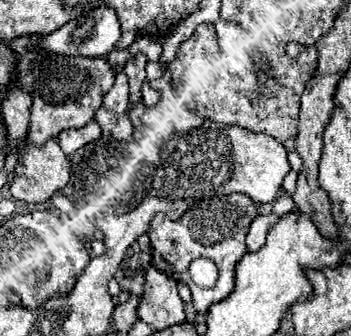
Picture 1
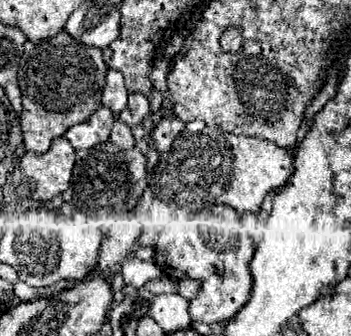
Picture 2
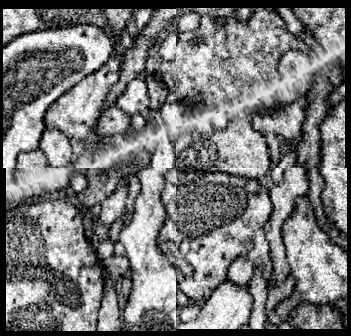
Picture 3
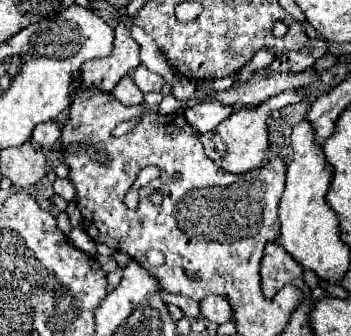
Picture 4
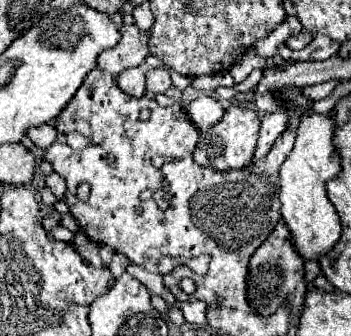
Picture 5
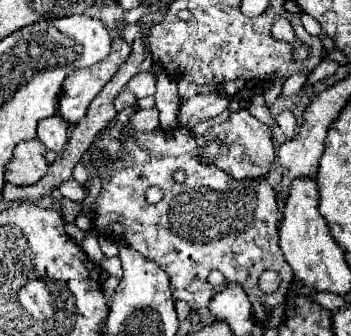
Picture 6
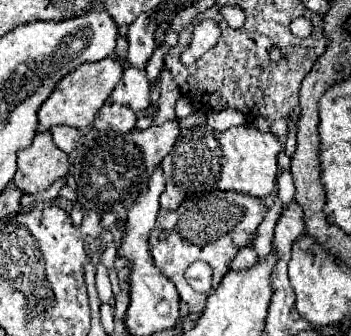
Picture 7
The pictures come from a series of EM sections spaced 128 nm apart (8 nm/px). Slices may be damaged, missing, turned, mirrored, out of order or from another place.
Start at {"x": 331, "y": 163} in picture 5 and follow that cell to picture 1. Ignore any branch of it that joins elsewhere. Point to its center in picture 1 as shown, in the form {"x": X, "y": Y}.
{"x": 347, "y": 296}

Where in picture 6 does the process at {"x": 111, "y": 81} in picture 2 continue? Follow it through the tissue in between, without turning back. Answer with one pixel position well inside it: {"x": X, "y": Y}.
{"x": 144, "y": 85}

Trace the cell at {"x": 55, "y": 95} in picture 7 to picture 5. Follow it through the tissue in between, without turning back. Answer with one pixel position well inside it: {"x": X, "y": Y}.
{"x": 134, "y": 48}

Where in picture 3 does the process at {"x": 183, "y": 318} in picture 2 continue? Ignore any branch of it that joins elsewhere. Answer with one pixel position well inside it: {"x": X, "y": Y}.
{"x": 158, "y": 305}

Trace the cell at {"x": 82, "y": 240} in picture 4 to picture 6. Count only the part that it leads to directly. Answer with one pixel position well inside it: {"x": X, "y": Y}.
{"x": 90, "y": 246}

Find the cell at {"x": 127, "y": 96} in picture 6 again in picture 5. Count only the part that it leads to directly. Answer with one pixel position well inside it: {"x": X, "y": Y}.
{"x": 131, "y": 81}

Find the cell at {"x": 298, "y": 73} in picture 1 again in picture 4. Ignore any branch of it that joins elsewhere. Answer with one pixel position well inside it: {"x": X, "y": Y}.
{"x": 237, "y": 19}

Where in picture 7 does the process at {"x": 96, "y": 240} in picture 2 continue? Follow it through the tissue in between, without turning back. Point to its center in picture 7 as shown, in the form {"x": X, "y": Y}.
{"x": 36, "y": 262}

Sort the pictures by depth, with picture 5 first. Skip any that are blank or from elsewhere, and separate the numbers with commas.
5, 4, 6, 3, 7, 1, 2

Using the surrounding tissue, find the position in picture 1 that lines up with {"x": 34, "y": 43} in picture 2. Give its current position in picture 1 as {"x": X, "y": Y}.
{"x": 34, "y": 46}

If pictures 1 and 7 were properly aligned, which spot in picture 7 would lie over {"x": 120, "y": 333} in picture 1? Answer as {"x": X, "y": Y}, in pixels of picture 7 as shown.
{"x": 116, "y": 335}

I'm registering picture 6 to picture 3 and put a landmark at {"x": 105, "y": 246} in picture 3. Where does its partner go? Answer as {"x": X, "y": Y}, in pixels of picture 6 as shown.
{"x": 95, "y": 253}

